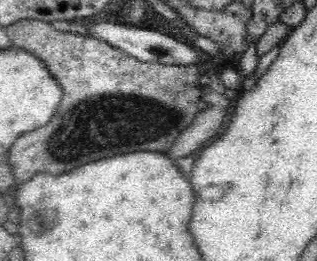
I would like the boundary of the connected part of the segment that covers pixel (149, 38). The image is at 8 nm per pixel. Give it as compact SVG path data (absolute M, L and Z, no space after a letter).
M101 21L100 23L93 23L87 26L92 32L92 36L100 36L112 47L123 50L126 54L130 54L137 58L140 62L162 63L170 66L194 66L197 65L201 59L200 53L197 53L190 47L190 43L180 42L177 38L160 33L144 27L131 27L127 25L120 25L114 22Z

